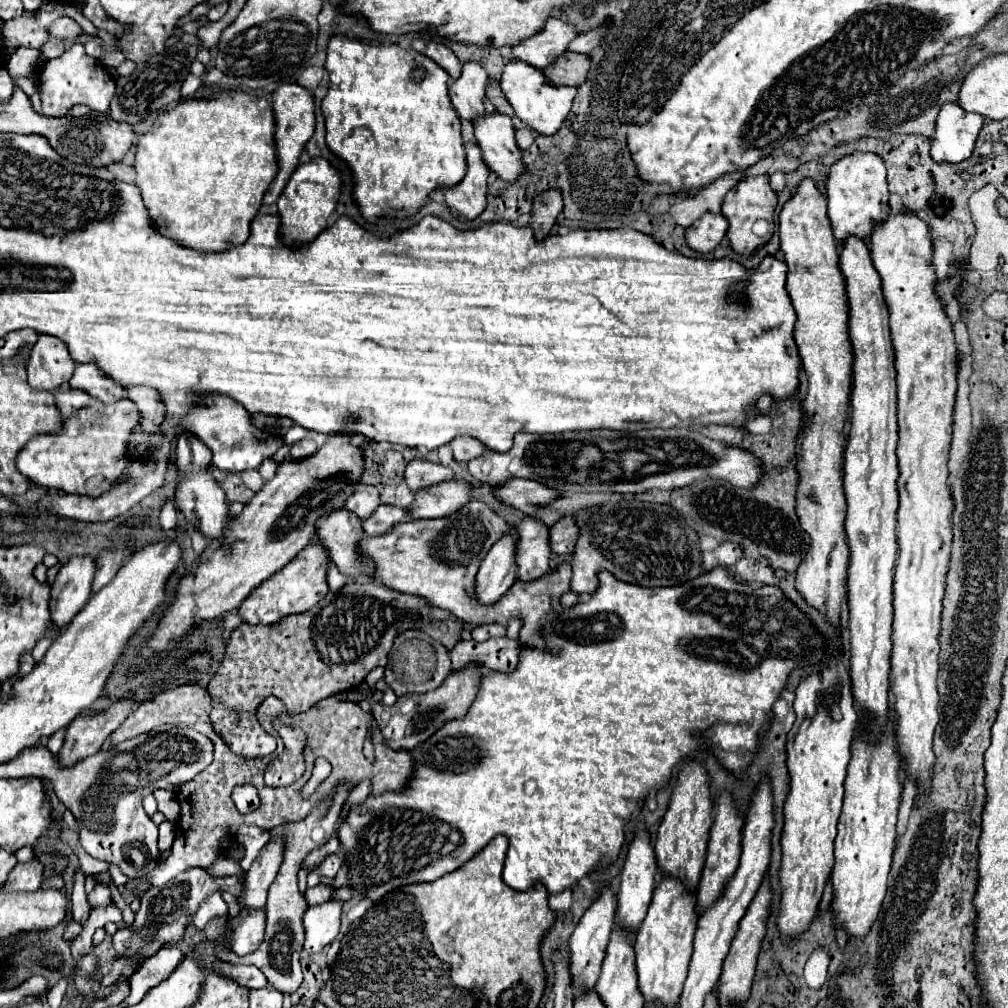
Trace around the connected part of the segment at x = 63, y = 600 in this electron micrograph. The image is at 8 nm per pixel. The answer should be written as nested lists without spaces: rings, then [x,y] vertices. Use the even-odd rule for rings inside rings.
[[[72,556],[58,572],[52,584],[52,622],[64,628],[88,602],[96,562],[92,556]]]

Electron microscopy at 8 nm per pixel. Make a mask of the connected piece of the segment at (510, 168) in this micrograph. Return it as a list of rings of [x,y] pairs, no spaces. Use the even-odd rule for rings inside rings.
[[[492,112],[474,118],[474,136],[482,150],[484,162],[500,178],[514,182],[522,172],[522,152],[514,140],[510,116]]]

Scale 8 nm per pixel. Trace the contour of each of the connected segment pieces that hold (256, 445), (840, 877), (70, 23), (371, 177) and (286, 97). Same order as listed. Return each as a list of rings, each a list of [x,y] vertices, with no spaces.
[[[210,396],[204,398],[198,408],[190,414],[186,414],[180,420],[180,430],[192,432],[200,440],[206,442],[212,450],[212,466],[220,470],[234,470],[242,472],[248,468],[258,468],[264,458],[274,456],[280,446],[284,446],[284,440],[278,436],[268,436],[260,428],[254,426],[252,416],[240,406],[238,402],[232,402],[232,398],[222,398],[222,396]]]
[[[892,718],[888,722],[888,732],[884,734],[884,742],[880,746],[872,746],[872,750],[866,750],[866,746],[860,746],[860,738],[856,734],[852,744],[852,760],[848,764],[848,776],[844,782],[844,806],[838,820],[838,836],[834,840],[834,852],[836,852],[836,864],[832,868],[832,886],[834,886],[834,898],[832,898],[832,924],[834,930],[846,932],[848,938],[864,940],[872,928],[872,924],[878,918],[882,900],[886,896],[886,880],[892,866],[892,852],[894,852],[894,840],[896,840],[896,816],[900,806],[900,758],[896,752],[896,742],[892,736]]]
[[[62,16],[56,22],[52,22],[52,30],[50,30],[50,34],[60,40],[78,40],[82,32],[84,32],[82,26],[68,16]]]
[[[342,34],[338,36],[332,36],[328,40],[328,50],[326,50],[326,70],[330,74],[330,88],[328,88],[328,94],[324,96],[322,100],[322,114],[324,114],[324,120],[326,120],[326,144],[328,148],[338,154],[342,160],[346,160],[354,172],[354,198],[356,198],[356,204],[360,206],[360,212],[370,220],[374,222],[374,218],[382,216],[382,214],[392,214],[396,210],[402,210],[406,214],[414,214],[416,210],[420,210],[428,198],[428,194],[438,188],[438,186],[454,186],[456,182],[460,182],[466,174],[466,152],[464,152],[464,142],[462,142],[462,136],[460,136],[460,130],[462,130],[462,122],[450,102],[450,96],[448,96],[448,72],[442,70],[440,66],[436,66],[436,62],[432,62],[432,58],[408,48],[400,48],[396,44],[380,44],[380,46],[372,46],[372,44],[366,44],[366,42],[360,42],[360,40],[352,40],[352,38],[346,38]]]
[[[296,82],[278,86],[272,92],[272,106],[264,98],[252,98],[250,94],[230,90],[222,90],[213,98],[194,98],[188,102],[180,102],[176,108],[160,114],[152,130],[140,138],[134,162],[136,186],[142,192],[152,220],[160,226],[160,232],[168,234],[168,238],[176,238],[188,248],[206,252],[220,252],[232,246],[240,246],[248,238],[246,234],[250,232],[252,218],[260,210],[262,196],[264,206],[276,204],[288,178],[298,166],[302,148],[314,134],[314,124],[314,96],[308,88]]]

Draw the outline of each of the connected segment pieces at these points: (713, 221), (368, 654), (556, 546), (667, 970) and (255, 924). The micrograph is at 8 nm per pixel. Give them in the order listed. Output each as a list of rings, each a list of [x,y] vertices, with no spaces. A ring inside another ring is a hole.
[[[706,212],[702,218],[698,218],[692,226],[686,228],[686,240],[690,248],[698,252],[712,252],[720,240],[726,236],[728,220],[722,214]]]
[[[360,580],[360,582],[346,582],[346,586],[340,592],[336,594],[330,592],[324,600],[320,600],[308,612],[286,616],[276,628],[260,626],[260,624],[250,626],[242,622],[230,634],[230,640],[226,644],[226,656],[208,684],[208,692],[212,694],[216,702],[210,714],[212,724],[216,726],[216,730],[220,730],[220,734],[224,734],[224,742],[228,742],[230,750],[238,754],[240,758],[254,760],[254,758],[264,758],[272,754],[277,748],[275,738],[264,732],[264,728],[258,728],[256,718],[252,718],[252,710],[256,710],[256,706],[260,706],[260,702],[266,696],[280,698],[284,706],[288,708],[288,714],[296,716],[312,708],[322,698],[334,696],[338,692],[354,690],[372,668],[386,666],[386,656],[392,648],[396,634],[408,628],[412,630],[420,628],[426,614],[428,614],[428,624],[430,624],[432,610],[434,606],[428,604],[422,596],[402,594],[392,588],[386,588],[380,582]],[[224,706],[228,706],[228,710],[236,710],[240,718],[228,718],[228,714],[224,714]]]
[[[566,516],[566,518],[560,518],[552,526],[550,544],[552,544],[552,550],[556,554],[570,554],[570,552],[574,552],[574,546],[576,546],[578,536],[580,536],[580,530],[578,530],[578,526],[574,522],[576,520],[572,516]]]
[[[664,878],[654,890],[648,914],[640,924],[634,940],[638,988],[646,1004],[658,1002],[674,1006],[680,1000],[680,990],[686,980],[688,962],[692,956],[692,938],[696,932],[696,894],[688,894],[674,878]]]
[[[264,910],[252,912],[232,922],[232,950],[238,956],[246,956],[256,950],[264,942],[264,930],[266,930],[266,914]]]

